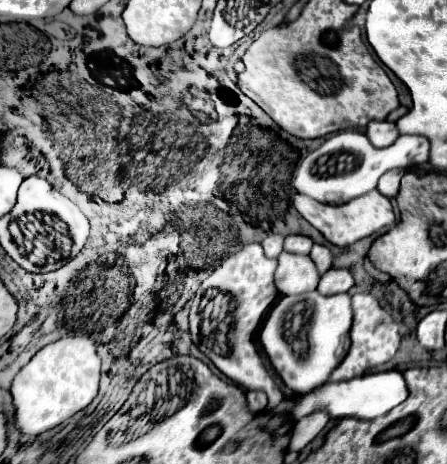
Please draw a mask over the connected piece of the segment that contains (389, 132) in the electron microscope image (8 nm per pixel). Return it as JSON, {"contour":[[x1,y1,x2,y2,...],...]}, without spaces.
{"contour":[[372,120,368,124,368,128,366,128,366,136,370,138,370,142,376,148,386,148,386,146,390,146,398,138,398,130,396,130,396,124,394,122]]}

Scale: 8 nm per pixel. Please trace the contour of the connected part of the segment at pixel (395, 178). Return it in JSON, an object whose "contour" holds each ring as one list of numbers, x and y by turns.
{"contour":[[392,170,390,174,384,174,384,178,378,182,377,189,382,192,382,196,386,198,396,198,398,188,400,188,400,178,404,176,405,170]]}

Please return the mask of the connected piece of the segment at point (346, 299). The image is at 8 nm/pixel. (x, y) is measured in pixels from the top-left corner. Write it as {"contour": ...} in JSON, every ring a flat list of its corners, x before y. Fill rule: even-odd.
{"contour":[[314,290,298,296,282,296,264,320,260,342,264,352,268,354,270,364,284,380,284,384,296,394,308,394,308,390,322,386,328,380,330,372,344,360,350,348,350,324,350,294,324,296],[286,332,306,332,306,354,296,352,296,348,292,346,292,340,296,338,288,340,284,336]]}

